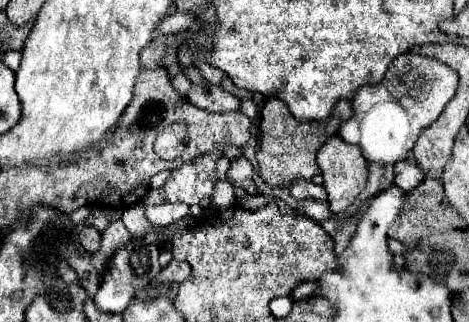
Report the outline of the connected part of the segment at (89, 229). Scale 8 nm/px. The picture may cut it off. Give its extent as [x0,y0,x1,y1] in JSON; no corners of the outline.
[79,226,101,252]

